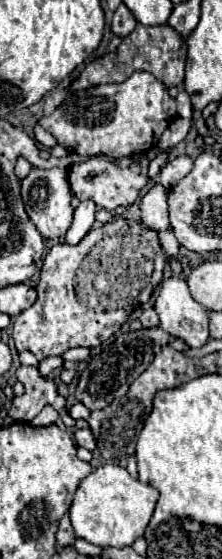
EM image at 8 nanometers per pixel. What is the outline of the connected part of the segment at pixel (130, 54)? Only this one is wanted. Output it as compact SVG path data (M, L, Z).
M137 24L137 28L123 38L119 48L115 52L109 52L91 64L85 66L81 72L79 80L71 84L71 90L79 88L89 88L97 84L109 84L109 82L123 82L127 80L135 70L147 70L151 72L157 80L161 80L167 88L183 84L185 76L185 62L187 62L187 44L185 40L167 24L161 26L143 26Z

